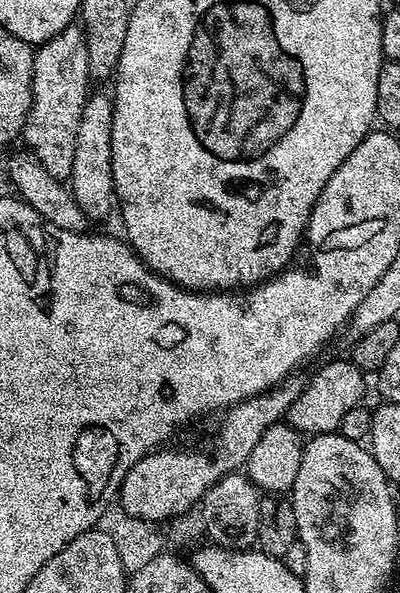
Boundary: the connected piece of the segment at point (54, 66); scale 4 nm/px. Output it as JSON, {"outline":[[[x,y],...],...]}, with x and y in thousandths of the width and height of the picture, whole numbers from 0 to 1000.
{"outline":[[[210,46],[160,47],[138,64],[85,86],[83,177],[63,207],[60,248],[138,298],[178,298],[208,179],[228,160],[223,142],[228,143],[228,130]]]}

